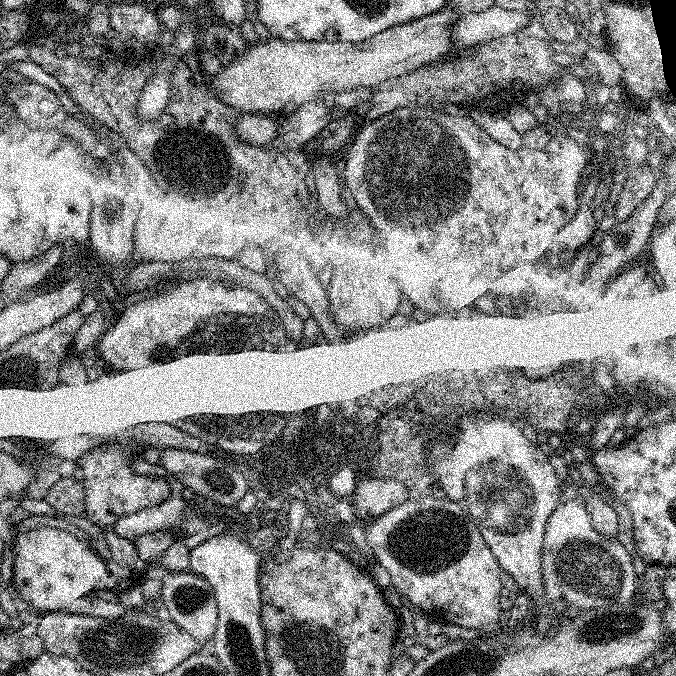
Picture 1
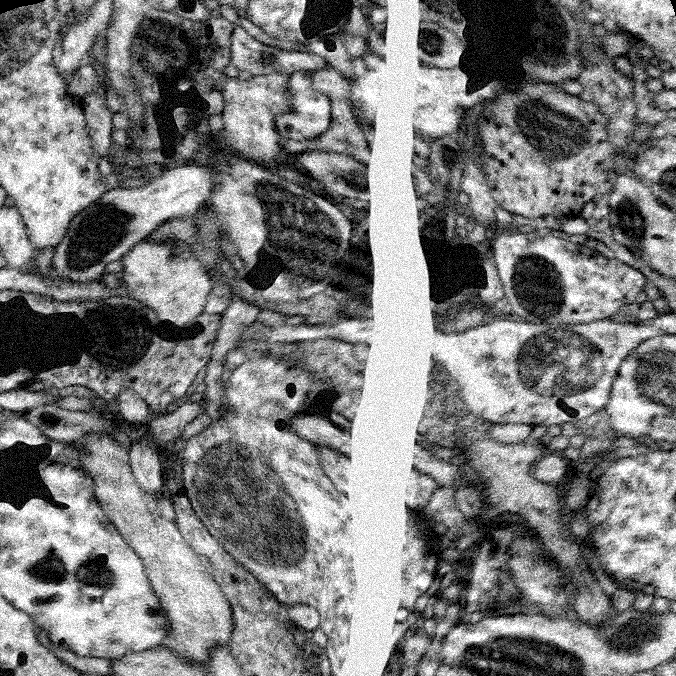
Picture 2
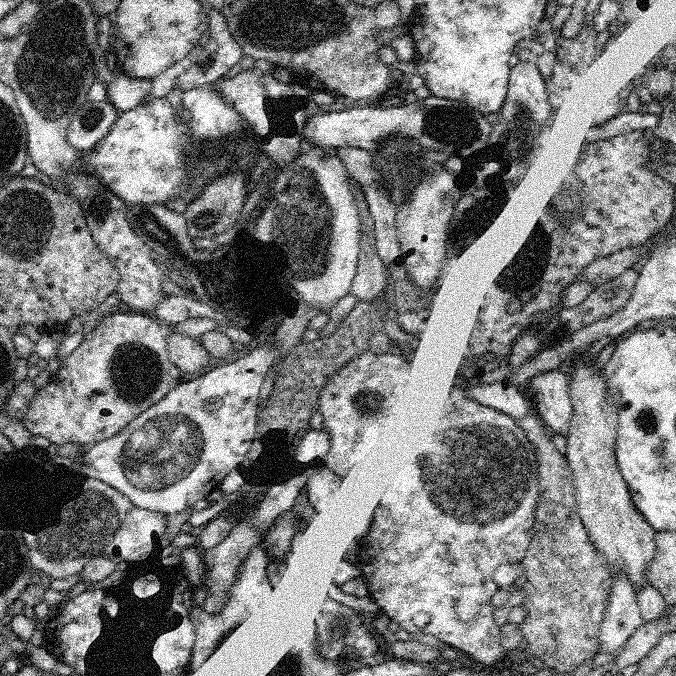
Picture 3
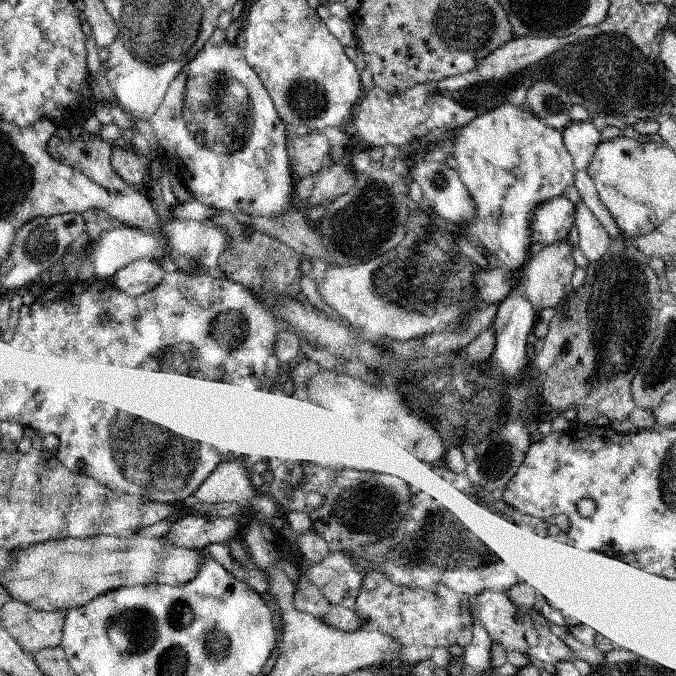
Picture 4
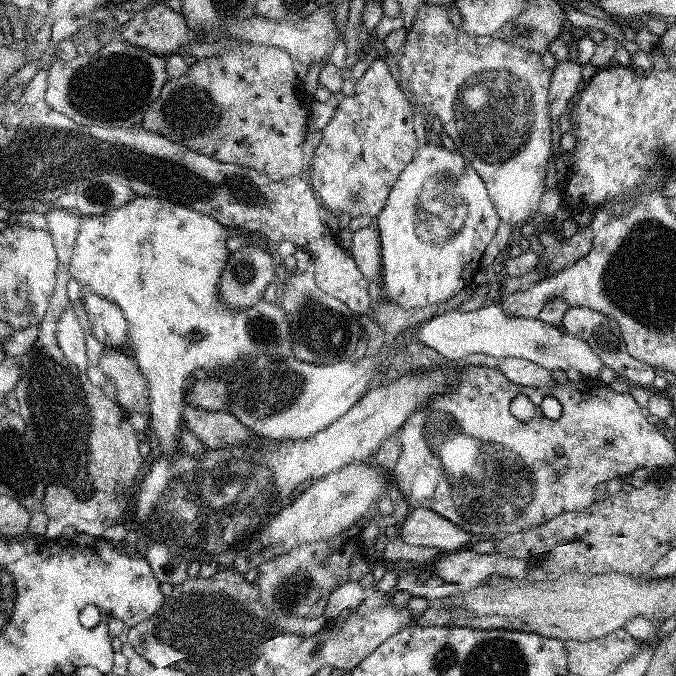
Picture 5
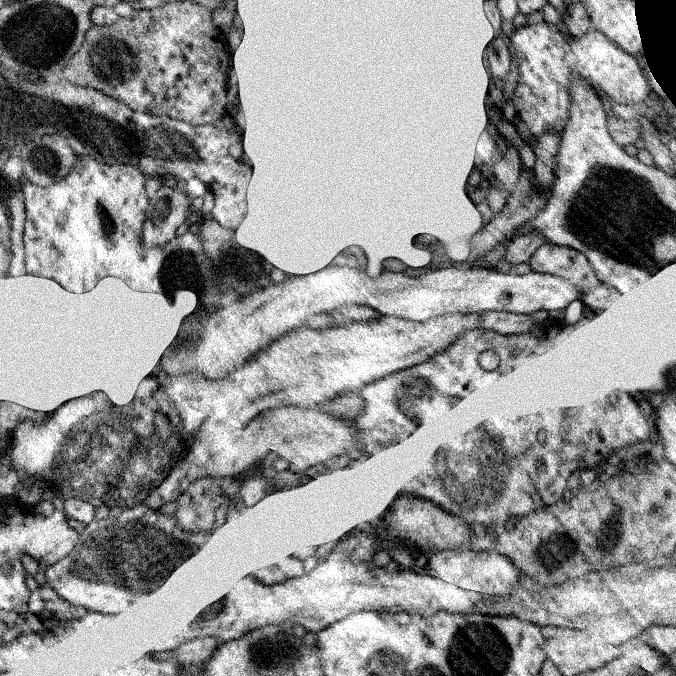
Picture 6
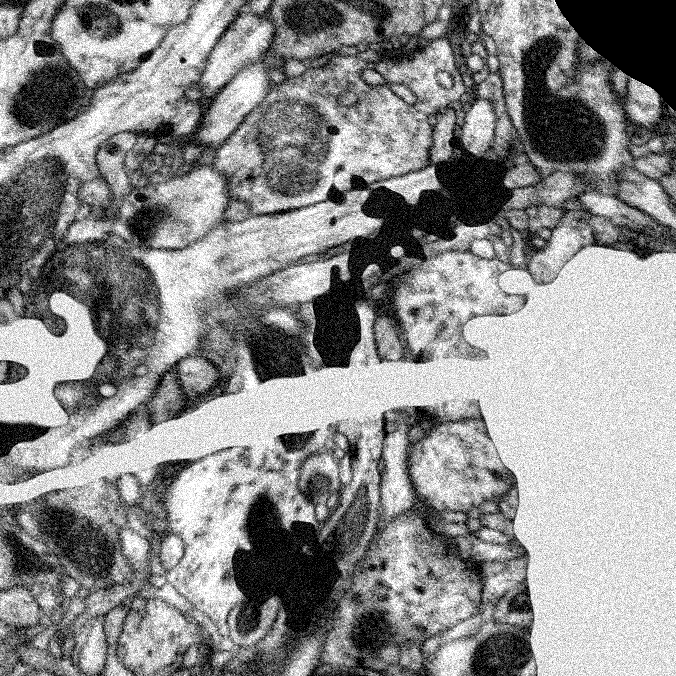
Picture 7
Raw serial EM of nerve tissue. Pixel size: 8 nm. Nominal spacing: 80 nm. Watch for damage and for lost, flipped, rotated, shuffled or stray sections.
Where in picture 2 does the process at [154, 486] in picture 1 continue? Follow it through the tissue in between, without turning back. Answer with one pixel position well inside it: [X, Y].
[251, 133]

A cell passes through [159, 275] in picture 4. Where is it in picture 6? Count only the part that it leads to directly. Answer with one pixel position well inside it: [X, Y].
[509, 324]

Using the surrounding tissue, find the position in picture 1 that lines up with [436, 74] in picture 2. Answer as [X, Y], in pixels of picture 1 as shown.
[214, 580]

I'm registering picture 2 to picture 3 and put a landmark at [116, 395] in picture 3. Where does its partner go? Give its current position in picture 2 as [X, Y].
[560, 294]

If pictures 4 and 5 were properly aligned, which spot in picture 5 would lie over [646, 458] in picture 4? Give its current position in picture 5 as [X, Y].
[30, 565]

